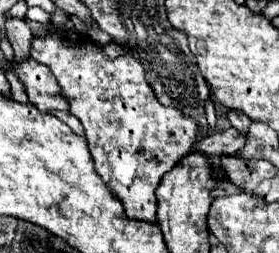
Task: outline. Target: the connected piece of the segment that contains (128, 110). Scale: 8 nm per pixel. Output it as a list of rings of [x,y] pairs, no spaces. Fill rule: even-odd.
[[[53,31],[45,37],[33,39],[31,57],[47,65],[55,75],[63,97],[67,97],[67,103],[71,105],[71,115],[75,115],[85,127],[85,139],[95,161],[95,171],[107,183],[107,187],[121,199],[127,217],[155,221],[155,189],[161,177],[173,169],[173,165],[183,157],[183,153],[191,151],[199,133],[197,123],[191,121],[191,117],[183,117],[179,109],[165,107],[157,101],[151,85],[145,81],[141,63],[131,55],[109,59],[103,53],[101,45],[95,45],[83,37],[73,39],[73,35],[67,35],[67,31]]]

